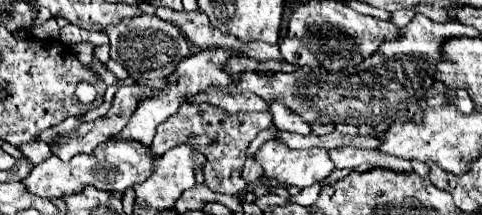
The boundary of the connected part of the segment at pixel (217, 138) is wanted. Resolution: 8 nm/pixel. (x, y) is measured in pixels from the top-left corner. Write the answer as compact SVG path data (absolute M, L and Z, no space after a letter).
M183 104L179 112L157 126L157 134L151 142L151 150L161 156L177 144L185 144L207 158L205 166L205 184L219 194L237 194L247 186L241 180L241 170L245 164L245 150L249 142L265 128L271 128L271 114L269 112L241 112L241 114L227 114L221 108L211 104Z

